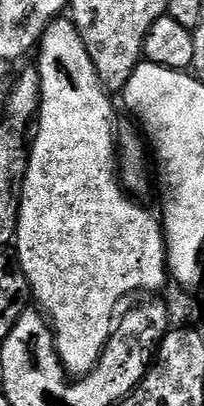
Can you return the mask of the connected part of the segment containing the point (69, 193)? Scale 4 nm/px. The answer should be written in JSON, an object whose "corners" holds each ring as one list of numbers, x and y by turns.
{"corners":[[59,16,46,25,42,39,36,47,36,65,40,76,40,92,42,104,38,107,36,115,36,130,38,135,33,135,32,145,28,150,26,164,26,176,20,183,20,205,18,207,18,237,16,239,16,257,18,263,24,268,24,276,30,285,30,293,37,309,48,319,50,329,54,331,54,347,58,358,66,368,67,375,85,376,98,363,106,341,112,333,112,323,115,321,114,309,121,298,134,294,137,290,158,290,165,282,168,282,166,268,166,239,162,232,162,223,154,218,142,207,141,201,135,200,122,188,120,175,116,169,116,121,114,122,114,106,110,103,111,95,103,86,96,68,92,64,92,56,88,56,88,48,84,48,84,40,80,40,80,32,74,27,69,17]]}

